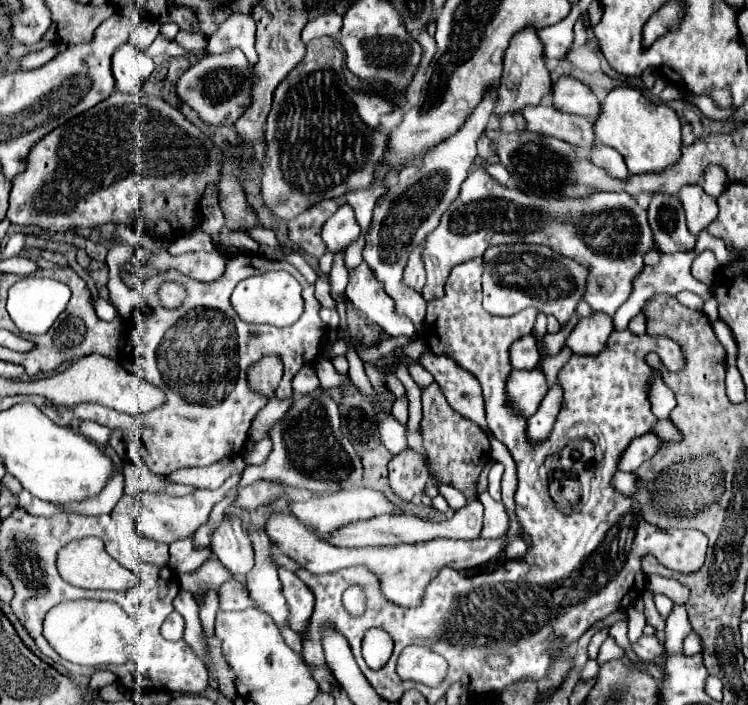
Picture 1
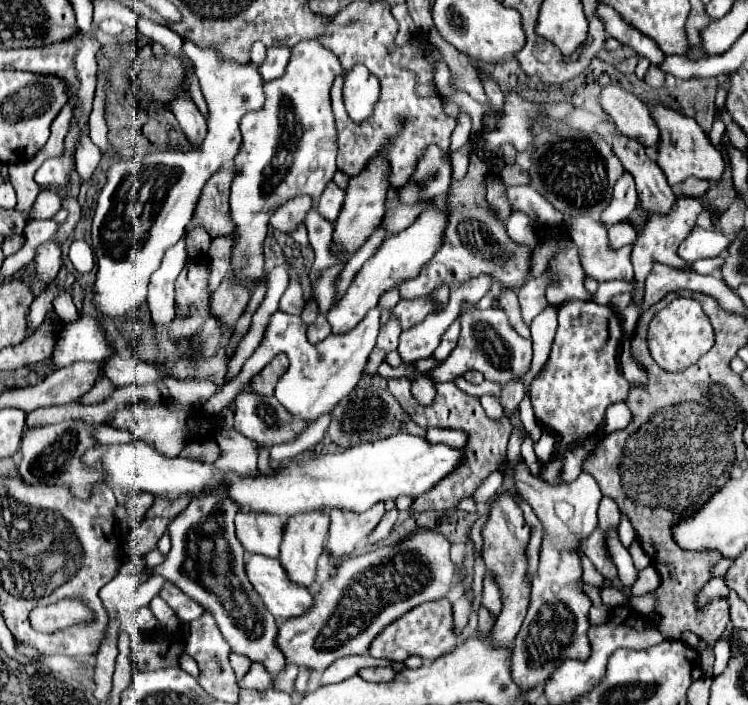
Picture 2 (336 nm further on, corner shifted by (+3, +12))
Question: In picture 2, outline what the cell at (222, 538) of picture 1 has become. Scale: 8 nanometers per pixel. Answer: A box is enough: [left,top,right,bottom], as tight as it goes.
[246,554,316,618]

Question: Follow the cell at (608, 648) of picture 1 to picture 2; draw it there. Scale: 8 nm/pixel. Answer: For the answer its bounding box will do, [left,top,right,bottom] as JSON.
[630,566,660,596]

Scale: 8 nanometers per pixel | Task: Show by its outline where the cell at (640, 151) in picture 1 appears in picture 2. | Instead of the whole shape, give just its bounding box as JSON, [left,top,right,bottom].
[652,104,726,186]

